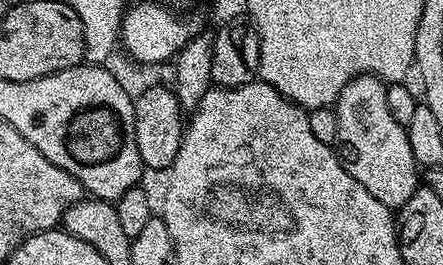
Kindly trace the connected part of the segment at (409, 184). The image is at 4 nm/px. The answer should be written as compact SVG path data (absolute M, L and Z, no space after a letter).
M361 73L340 91L332 108L338 124L336 152L344 171L348 171L368 195L380 199L384 207L397 211L420 187L420 166L412 155L406 126L396 123L392 111L388 111L386 87L387 82L374 74Z

